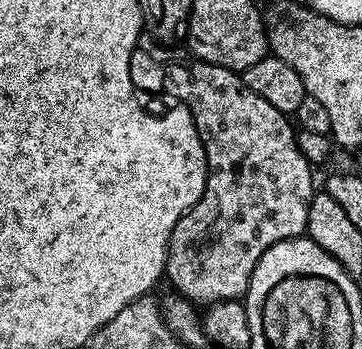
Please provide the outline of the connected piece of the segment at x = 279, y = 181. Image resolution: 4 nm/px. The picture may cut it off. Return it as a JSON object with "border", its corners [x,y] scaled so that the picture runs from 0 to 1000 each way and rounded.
{"border":[[[478,140],[467,158],[453,158],[453,238],[464,238],[464,261],[486,261],[486,272],[497,272],[497,284],[519,284],[519,307],[530,307],[530,318],[541,318],[536,358],[547,370],[547,393],[558,404],[564,447],[575,464],[575,516],[564,533],[558,564],[497,625],[492,645],[481,645],[481,668],[470,668],[459,799],[467,799],[489,822],[478,825],[506,854],[541,874],[555,874],[552,868],[583,874],[610,868],[627,857],[663,857],[685,834],[685,808],[702,782],[702,759],[713,759],[724,725],[735,725],[735,713],[768,702],[768,691],[823,685],[848,665],[851,590],[867,556],[867,539],[862,539],[865,470],[845,461],[845,450],[834,444],[818,418],[823,375],[801,350],[798,332],[785,330],[768,312],[757,312],[757,301],[746,301],[746,289],[713,278],[713,266],[702,266],[702,255],[680,246],[671,223],[655,206],[605,192],[588,181],[561,181],[552,169],[519,152],[511,152],[500,169],[486,169],[486,140]]]}

